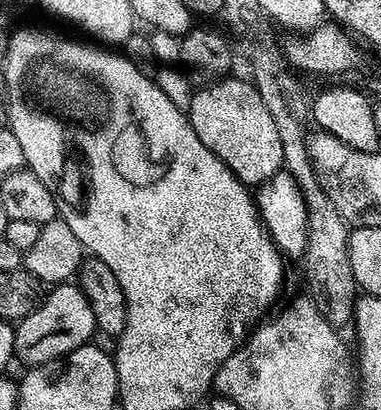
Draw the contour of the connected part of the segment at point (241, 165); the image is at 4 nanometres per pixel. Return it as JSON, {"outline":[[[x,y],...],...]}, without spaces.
{"outline":[[[231,78],[208,82],[211,84],[200,91],[198,88],[191,96],[187,118],[193,125],[193,133],[201,137],[201,145],[213,152],[248,188],[255,189],[283,167],[281,137],[277,137],[277,125],[273,125],[273,117],[265,109],[265,101],[261,101],[255,84],[246,78]]]}

